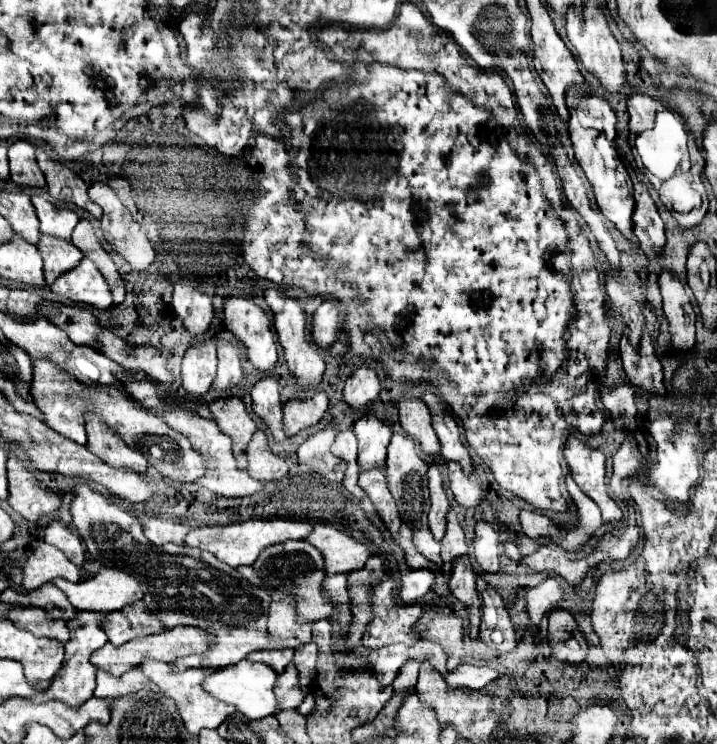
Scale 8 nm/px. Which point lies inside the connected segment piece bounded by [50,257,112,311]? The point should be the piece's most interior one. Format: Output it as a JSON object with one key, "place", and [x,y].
{"place":[85,286]}

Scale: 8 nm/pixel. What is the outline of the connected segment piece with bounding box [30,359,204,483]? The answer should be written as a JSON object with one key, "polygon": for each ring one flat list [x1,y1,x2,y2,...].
{"polygon":[[34,361,34,379,30,383,30,393,34,397,34,403,42,409,46,415,46,425,50,425,60,435,72,439,78,445,86,445,86,431,84,431,84,417,86,415,98,415,110,429,114,429,122,441,142,453,160,475,170,477,180,483,192,483,204,473,204,461,198,457,198,451,192,449,190,441,182,437,178,431,170,429,160,417,150,415,138,407,134,407,134,401,124,395,122,391,114,387,88,387,78,381,74,381,66,371,58,369,56,365,50,365,50,361]]}

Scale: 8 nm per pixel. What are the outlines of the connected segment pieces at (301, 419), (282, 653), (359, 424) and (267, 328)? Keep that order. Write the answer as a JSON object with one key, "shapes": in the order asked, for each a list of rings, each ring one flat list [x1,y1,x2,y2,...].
{"shapes":[[[316,393,310,399,304,401,288,401,284,405,284,433,286,437,298,435,302,429,318,423,328,409,326,393]],[[276,649,276,651,258,651,258,653,250,653,248,659,252,663,264,663,270,665,276,673,282,673,294,657,294,649]],[[368,413,354,423,358,439,358,465,360,471,386,465,386,447,392,437,392,427,382,423,376,415]],[[248,297,226,299,226,327,246,347,246,359,262,373,278,361,278,341,270,317]]]}

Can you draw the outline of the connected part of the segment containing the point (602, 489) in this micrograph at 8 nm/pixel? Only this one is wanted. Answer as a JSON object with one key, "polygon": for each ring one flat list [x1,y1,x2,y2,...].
{"polygon":[[570,437,564,451,568,469,576,485,590,497,602,511,604,523,618,523,622,519,620,507,606,491,606,457,600,449,590,449,578,437]]}

